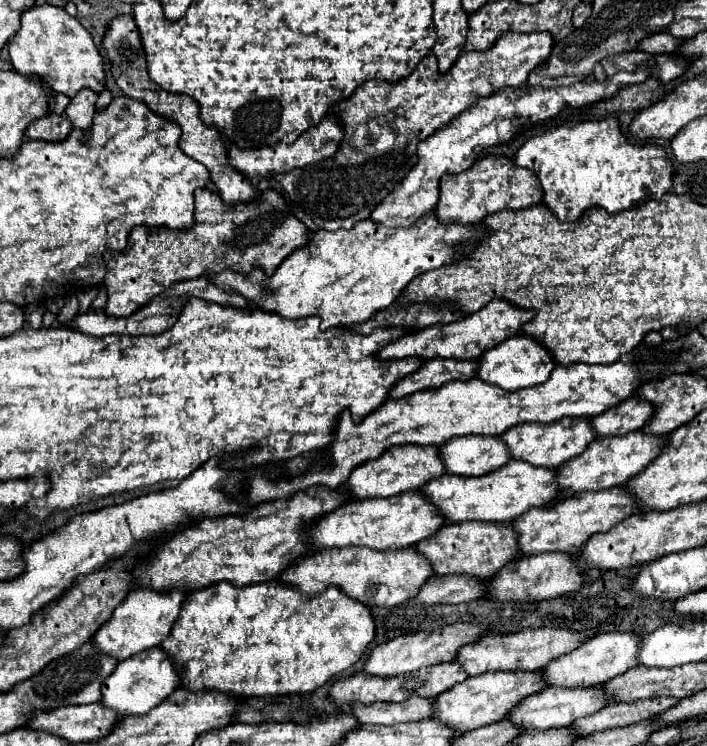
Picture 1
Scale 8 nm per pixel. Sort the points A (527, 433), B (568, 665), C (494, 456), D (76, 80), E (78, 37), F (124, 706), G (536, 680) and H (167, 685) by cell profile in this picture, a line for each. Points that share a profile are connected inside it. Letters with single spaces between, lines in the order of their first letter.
A
B
C
D E
F H
G

